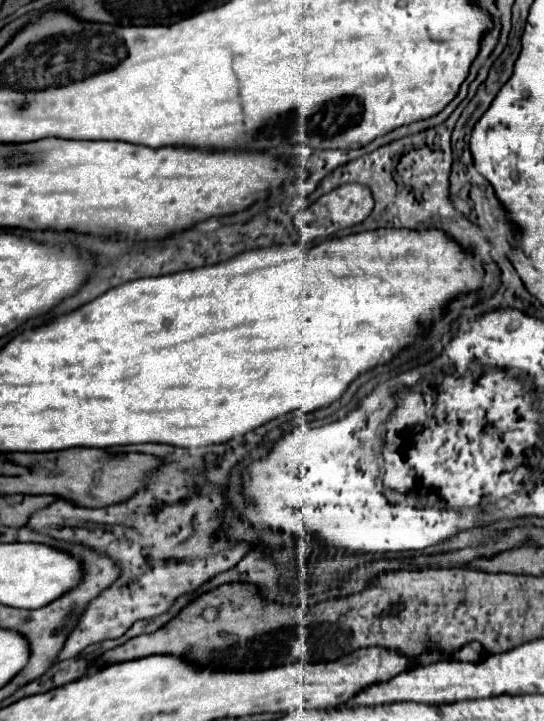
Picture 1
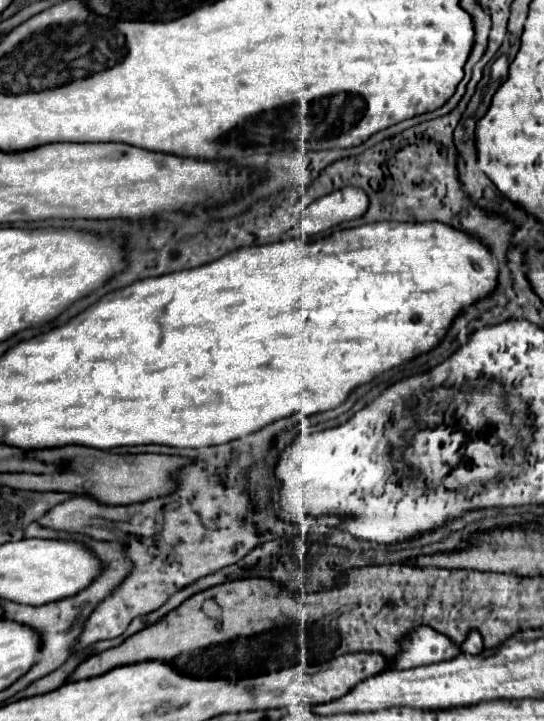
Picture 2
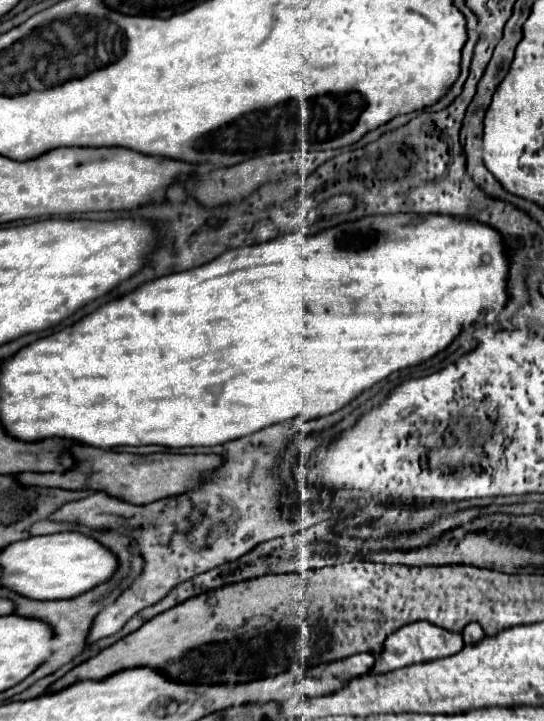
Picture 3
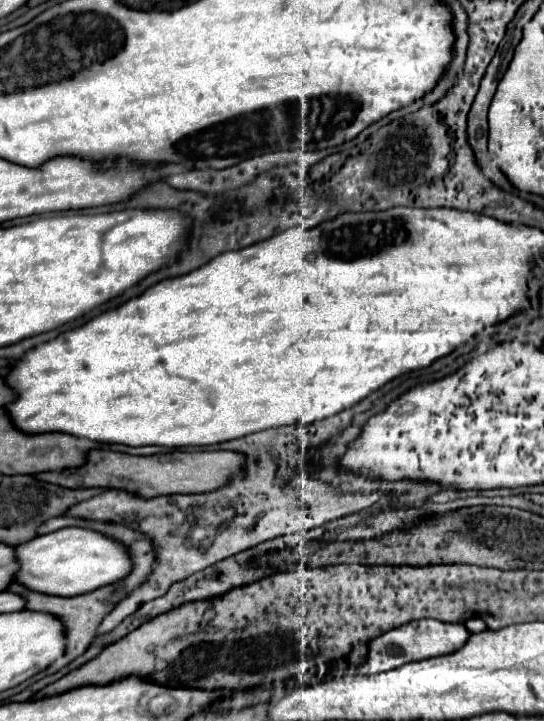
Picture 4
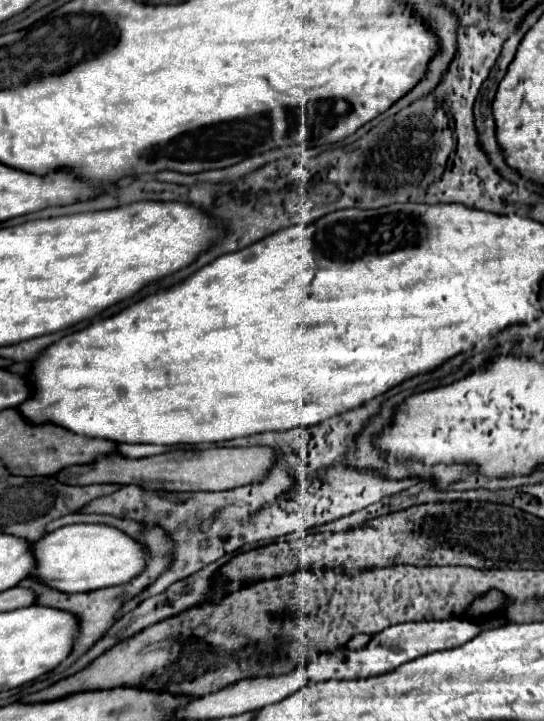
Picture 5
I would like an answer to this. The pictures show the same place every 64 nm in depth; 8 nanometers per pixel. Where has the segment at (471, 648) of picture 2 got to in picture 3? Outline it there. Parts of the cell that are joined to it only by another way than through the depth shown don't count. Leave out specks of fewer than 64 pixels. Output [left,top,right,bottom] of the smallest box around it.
[462,622,484,646]

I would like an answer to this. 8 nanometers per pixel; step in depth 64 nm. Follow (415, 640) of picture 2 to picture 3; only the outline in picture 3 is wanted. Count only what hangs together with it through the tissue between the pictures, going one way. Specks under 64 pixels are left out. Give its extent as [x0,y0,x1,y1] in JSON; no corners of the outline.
[372,622,464,672]

